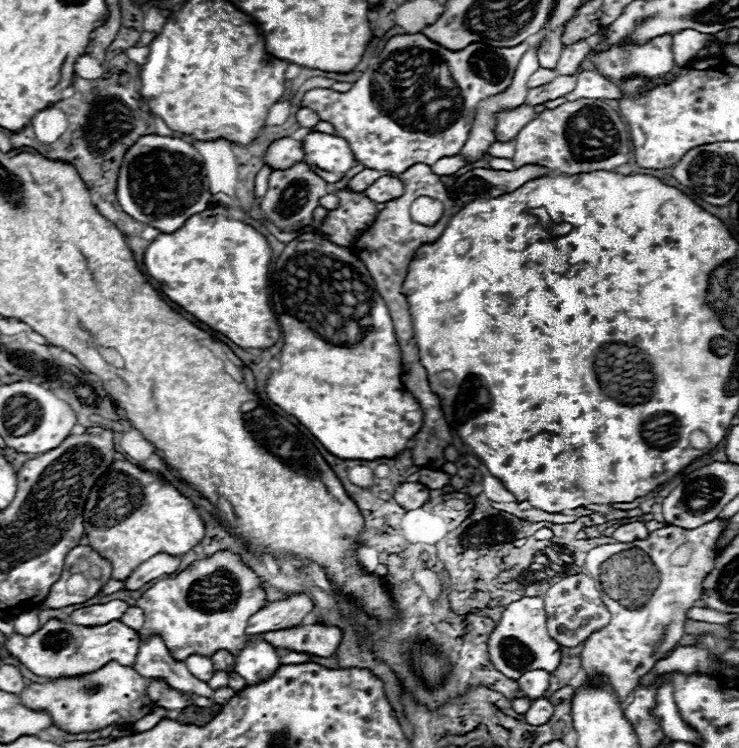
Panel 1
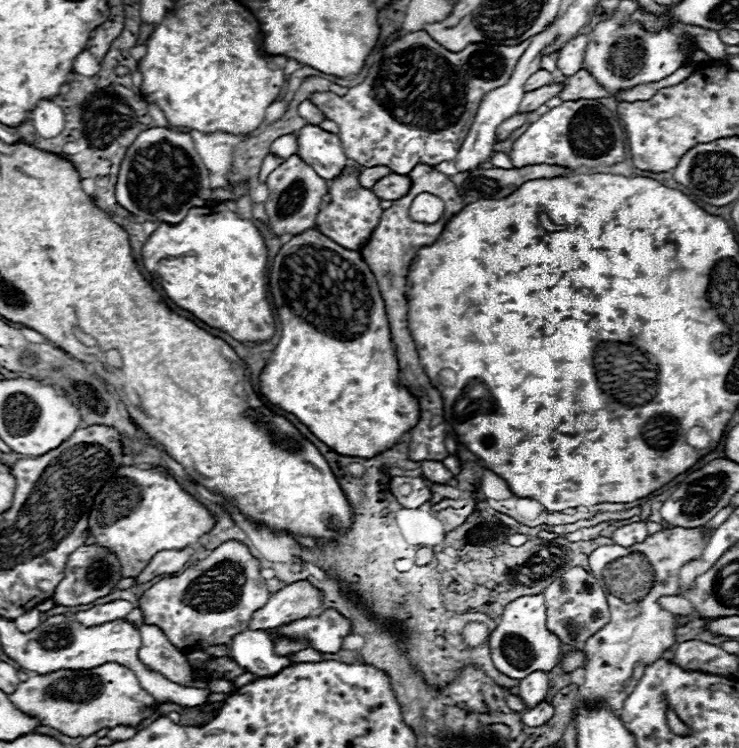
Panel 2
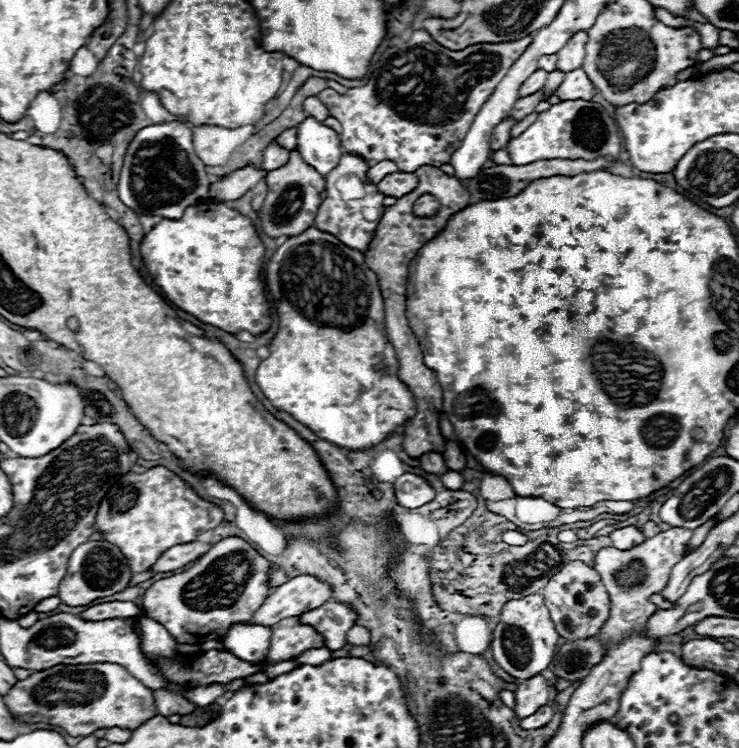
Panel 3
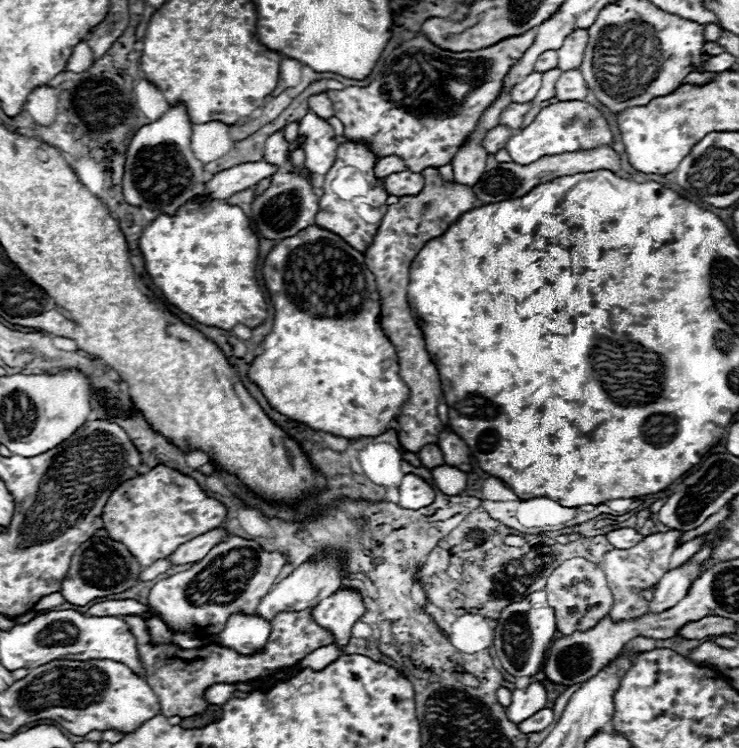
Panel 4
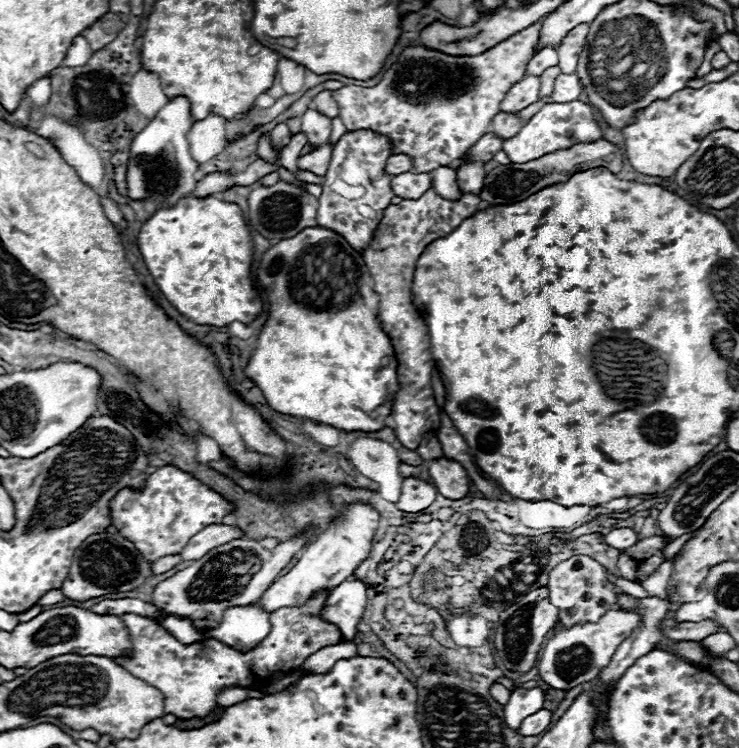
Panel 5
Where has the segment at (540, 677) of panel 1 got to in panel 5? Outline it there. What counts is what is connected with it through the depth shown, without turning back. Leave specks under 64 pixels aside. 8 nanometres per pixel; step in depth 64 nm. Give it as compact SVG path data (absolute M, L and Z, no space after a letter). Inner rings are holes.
M516 688L512 690L508 704L504 706L504 718L508 726L512 726L512 730L518 732L522 720L528 718L530 714L536 714L542 706L544 706L544 692L540 688L532 690Z

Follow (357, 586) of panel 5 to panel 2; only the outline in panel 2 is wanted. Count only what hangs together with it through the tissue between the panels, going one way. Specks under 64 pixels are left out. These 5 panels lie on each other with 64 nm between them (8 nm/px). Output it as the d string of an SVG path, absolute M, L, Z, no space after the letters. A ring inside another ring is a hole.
M326 608L318 616L306 616L284 626L280 632L292 638L304 636L308 638L308 646L320 650L322 654L334 654L342 648L342 642L350 630L352 624L346 616L334 608Z

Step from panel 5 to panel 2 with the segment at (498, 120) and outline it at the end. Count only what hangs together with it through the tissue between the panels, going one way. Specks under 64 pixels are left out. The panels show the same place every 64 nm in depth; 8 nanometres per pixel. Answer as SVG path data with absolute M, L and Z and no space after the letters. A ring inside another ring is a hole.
M554 84L554 86L542 86L538 90L532 90L532 92L526 92L520 106L518 106L518 112L532 112L536 110L538 106L542 106L548 98L556 96L560 90L564 88L564 84Z

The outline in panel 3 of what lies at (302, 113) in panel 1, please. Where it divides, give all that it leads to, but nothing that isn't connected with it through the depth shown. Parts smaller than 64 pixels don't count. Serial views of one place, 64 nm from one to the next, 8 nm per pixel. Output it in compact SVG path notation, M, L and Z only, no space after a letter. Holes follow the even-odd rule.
M310 96L310 98L306 98L304 100L304 110L306 110L306 114L308 116L314 116L316 120L324 120L324 118L328 118L330 114L328 114L328 108L324 106L324 102L320 102L320 98L318 96Z

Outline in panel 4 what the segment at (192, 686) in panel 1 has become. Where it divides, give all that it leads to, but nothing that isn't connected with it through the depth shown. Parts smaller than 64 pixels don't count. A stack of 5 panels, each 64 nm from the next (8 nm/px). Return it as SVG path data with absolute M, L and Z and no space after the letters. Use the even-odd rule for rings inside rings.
M148 618L148 628L150 628L150 634L152 634L152 642L154 644L170 644L172 642L172 634L168 630L168 626L160 620L160 618Z

